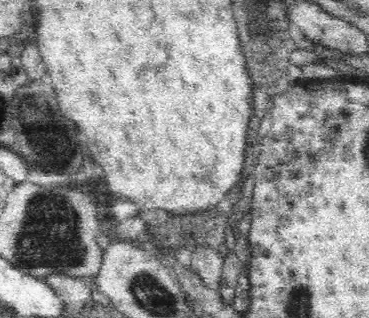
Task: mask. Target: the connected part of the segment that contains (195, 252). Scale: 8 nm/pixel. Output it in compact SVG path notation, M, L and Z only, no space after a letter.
M211 245L193 246L191 254L191 268L201 275L201 279L205 281L205 285L219 290L221 286L223 255L219 250Z

